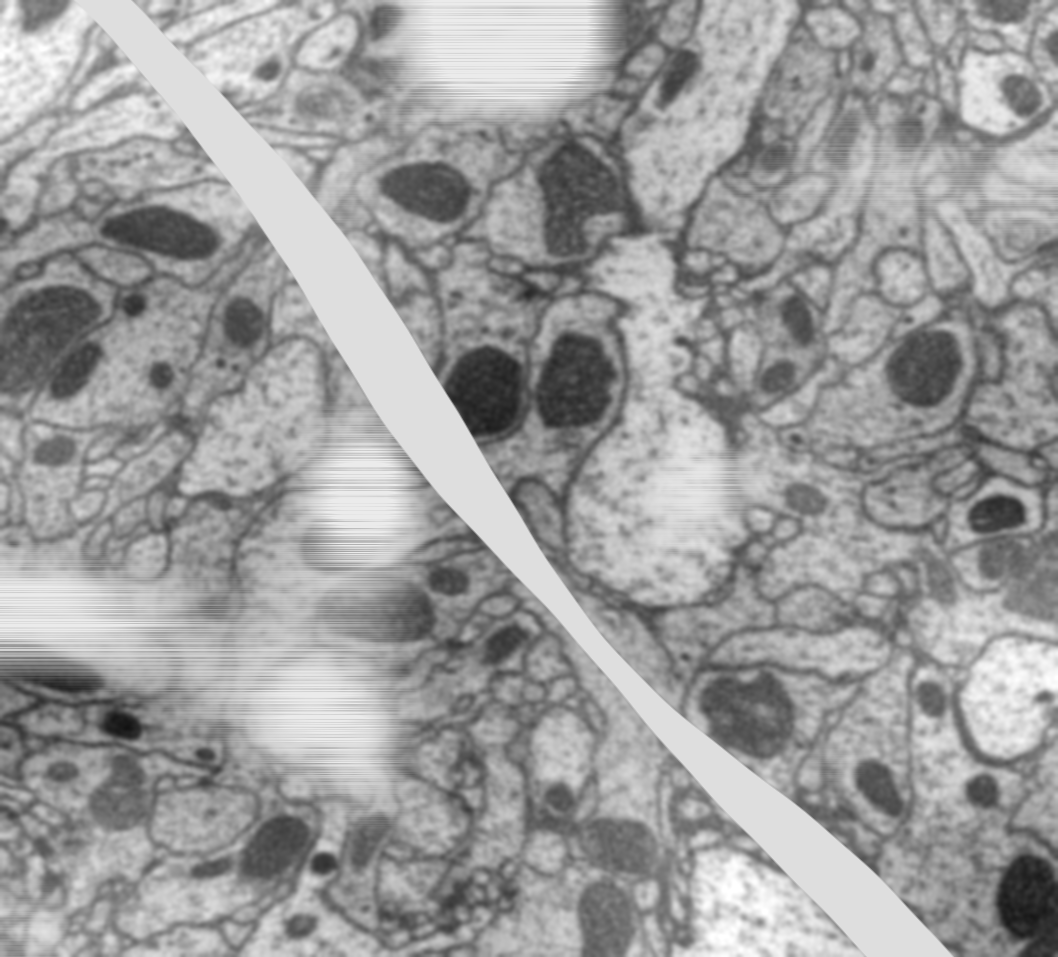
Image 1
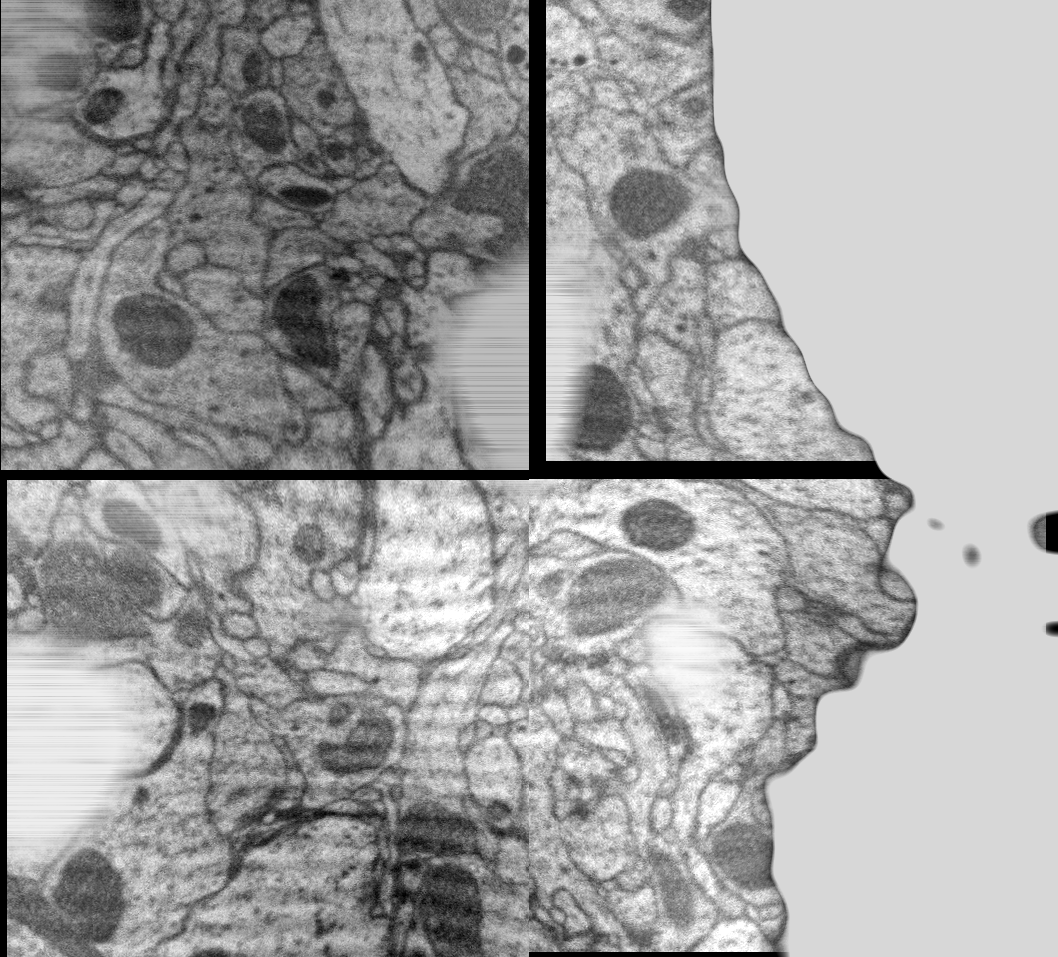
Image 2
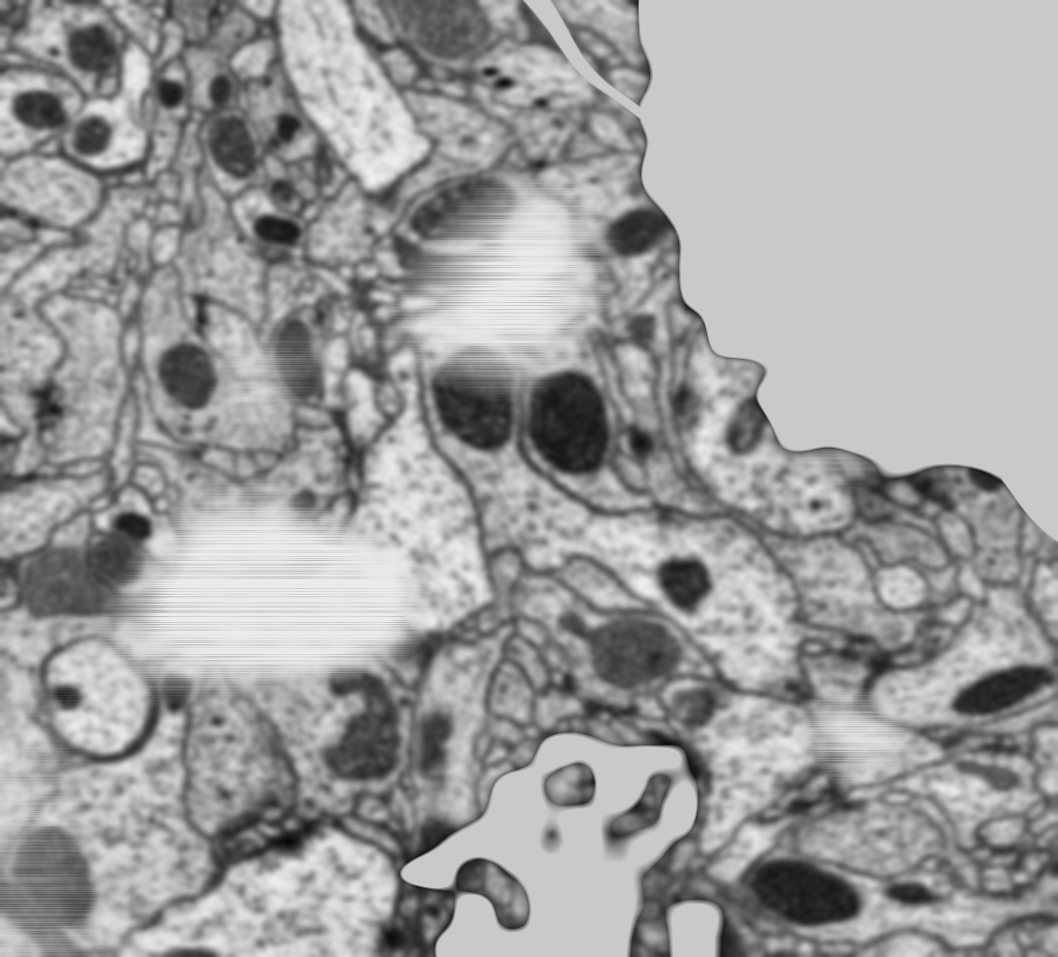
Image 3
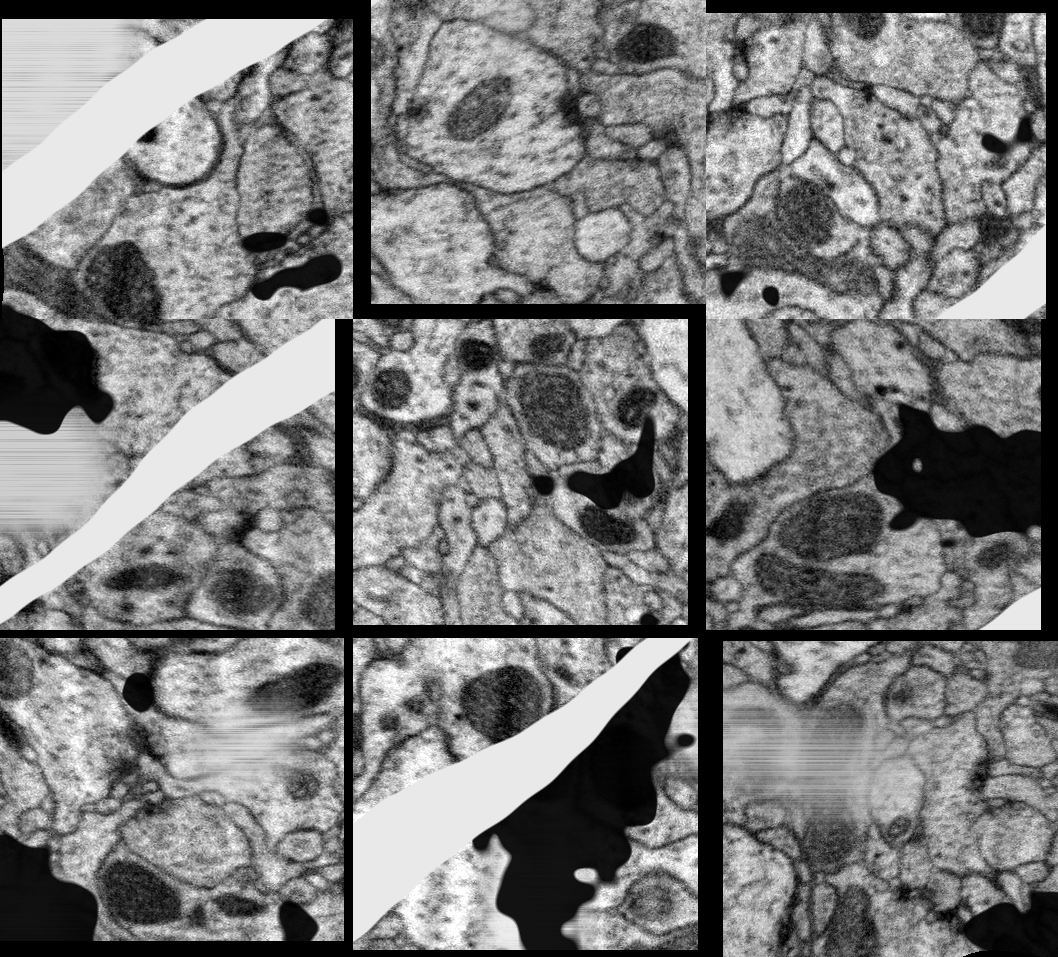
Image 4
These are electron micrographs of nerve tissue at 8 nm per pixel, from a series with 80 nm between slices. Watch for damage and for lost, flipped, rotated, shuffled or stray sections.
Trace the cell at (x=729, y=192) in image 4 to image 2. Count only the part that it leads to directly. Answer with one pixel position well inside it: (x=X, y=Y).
(x=23, y=504)

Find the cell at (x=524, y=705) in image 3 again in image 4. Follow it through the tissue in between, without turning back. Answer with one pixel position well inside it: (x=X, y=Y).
(x=914, y=694)

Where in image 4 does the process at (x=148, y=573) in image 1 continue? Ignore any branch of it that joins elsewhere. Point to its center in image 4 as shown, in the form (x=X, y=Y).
(x=602, y=235)

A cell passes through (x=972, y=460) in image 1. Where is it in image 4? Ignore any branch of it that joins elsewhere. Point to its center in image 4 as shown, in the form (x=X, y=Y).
(x=825, y=121)

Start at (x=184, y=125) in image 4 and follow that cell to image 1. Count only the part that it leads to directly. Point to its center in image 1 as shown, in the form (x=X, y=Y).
(x=1012, y=693)

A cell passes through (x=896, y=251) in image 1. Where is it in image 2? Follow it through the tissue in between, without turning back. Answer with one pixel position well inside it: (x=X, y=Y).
(x=184, y=256)

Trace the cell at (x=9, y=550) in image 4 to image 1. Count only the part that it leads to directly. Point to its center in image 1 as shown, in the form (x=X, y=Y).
(x=440, y=181)

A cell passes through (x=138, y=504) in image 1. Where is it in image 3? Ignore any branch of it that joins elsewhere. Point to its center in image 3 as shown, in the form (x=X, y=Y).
(x=902, y=539)

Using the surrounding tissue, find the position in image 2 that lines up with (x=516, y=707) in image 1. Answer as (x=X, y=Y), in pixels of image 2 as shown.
(x=520, y=722)

